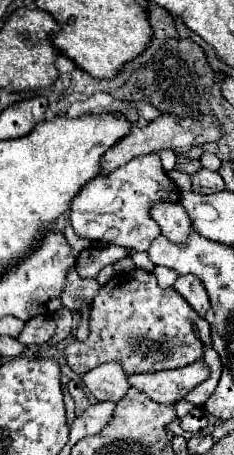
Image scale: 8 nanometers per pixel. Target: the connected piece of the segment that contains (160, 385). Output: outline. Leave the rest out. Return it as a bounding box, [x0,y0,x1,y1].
[128,360,208,404]

